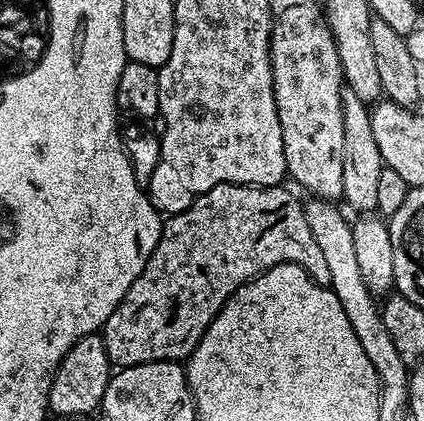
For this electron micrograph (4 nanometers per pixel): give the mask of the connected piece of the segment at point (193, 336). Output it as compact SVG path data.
M217 185L206 193L200 194L184 211L165 218L156 251L152 251L144 271L138 276L136 283L132 283L132 287L128 287L128 295L124 295L124 299L116 307L116 311L112 311L112 315L108 315L105 325L102 326L100 336L104 347L108 351L108 359L111 366L125 367L127 365L139 365L140 363L152 363L153 361L185 362L196 347L196 343L200 343L204 331L208 331L212 319L216 319L216 315L222 310L224 303L237 289L245 285L246 282L251 281L253 277L264 272L265 269L271 269L289 261L294 265L299 265L318 285L329 286L328 266L324 264L324 255L316 243L316 238L312 236L312 227L308 227L308 219L306 218L303 202L301 200L298 202L286 190L286 187L282 185Z

